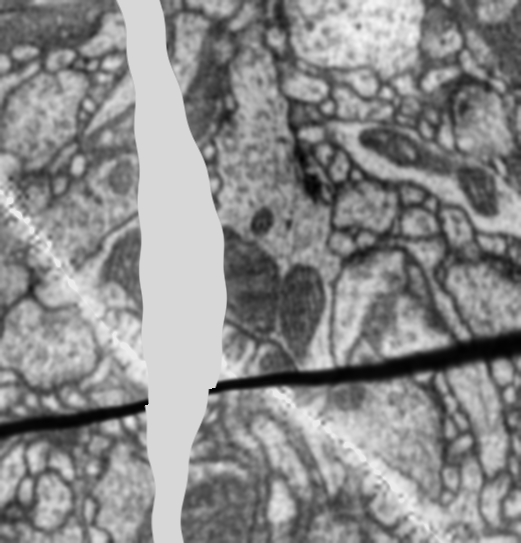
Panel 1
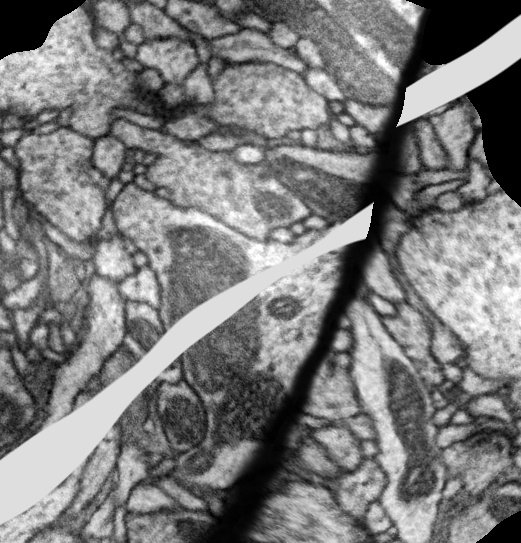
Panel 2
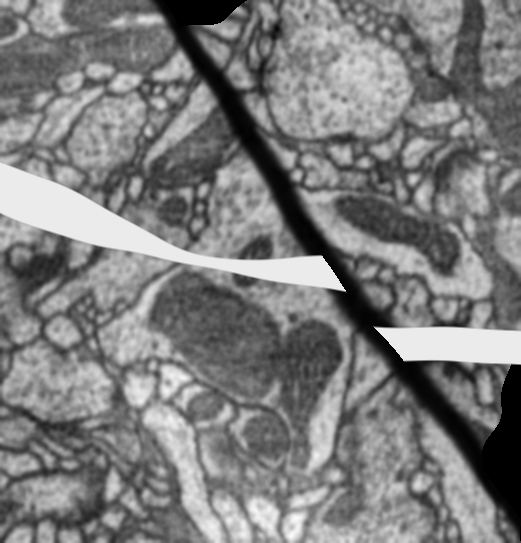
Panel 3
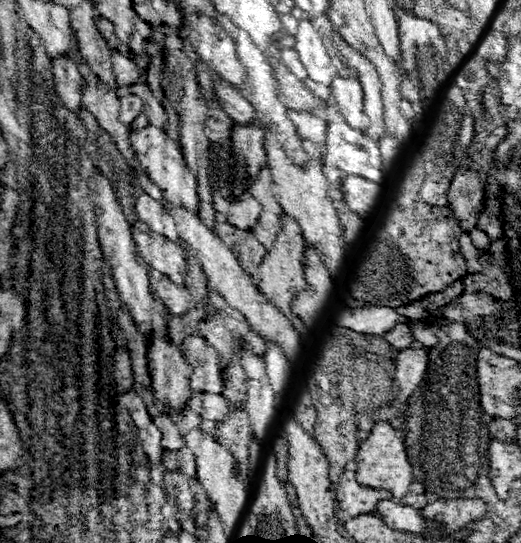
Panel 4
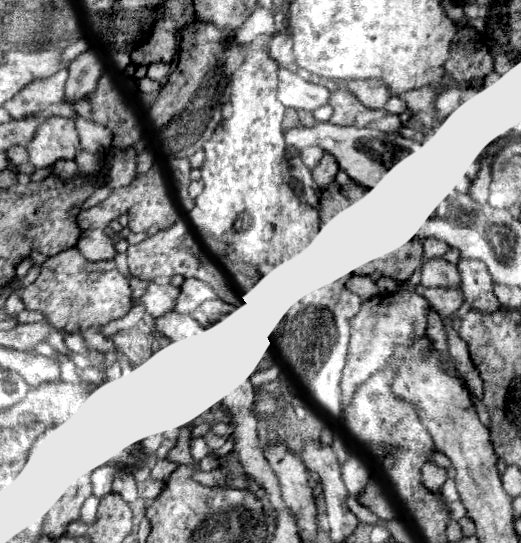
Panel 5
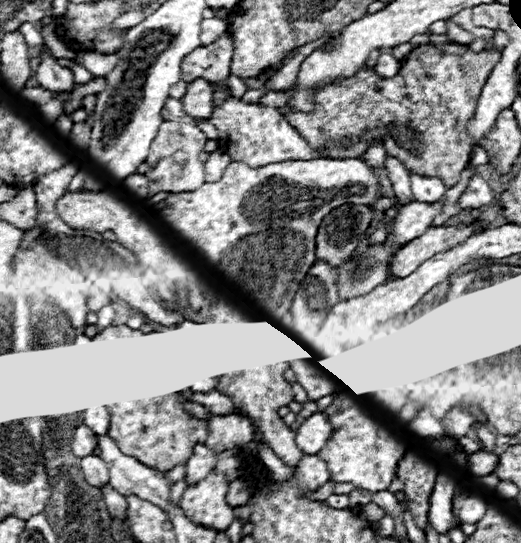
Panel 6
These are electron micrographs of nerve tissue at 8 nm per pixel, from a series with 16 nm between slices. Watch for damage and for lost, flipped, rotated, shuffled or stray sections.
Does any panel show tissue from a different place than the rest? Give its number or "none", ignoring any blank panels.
4

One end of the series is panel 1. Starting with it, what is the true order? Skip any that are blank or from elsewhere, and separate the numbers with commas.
1, 5, 2, 3, 6

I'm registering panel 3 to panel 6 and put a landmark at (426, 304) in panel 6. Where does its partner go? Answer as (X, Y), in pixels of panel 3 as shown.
(183, 524)

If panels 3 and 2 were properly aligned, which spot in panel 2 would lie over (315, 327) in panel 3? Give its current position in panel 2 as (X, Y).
(280, 393)

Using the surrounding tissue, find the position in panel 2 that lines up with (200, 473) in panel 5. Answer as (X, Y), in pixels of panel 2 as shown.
(22, 355)

